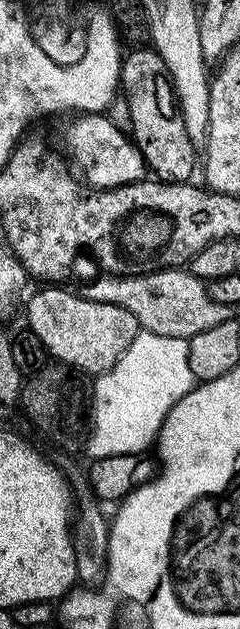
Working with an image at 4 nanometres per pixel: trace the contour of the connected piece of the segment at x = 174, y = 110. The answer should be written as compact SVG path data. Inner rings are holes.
M132 48L123 55L122 61L120 63L120 90L122 91L122 98L125 98L128 101L128 122L132 125L132 130L130 129L130 137L136 146L142 152L144 157L145 167L149 171L152 170L157 179L162 182L178 182L181 184L188 184L193 181L192 173L197 173L198 170L198 146L197 143L194 143L190 140L190 136L186 132L186 124L184 123L184 115L180 113L180 103L176 100L176 89L172 87L172 78L168 75L168 69L166 64L162 60L162 56L158 56L155 50L151 48Z

